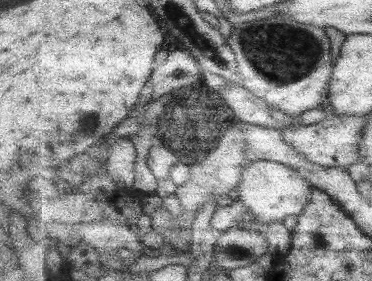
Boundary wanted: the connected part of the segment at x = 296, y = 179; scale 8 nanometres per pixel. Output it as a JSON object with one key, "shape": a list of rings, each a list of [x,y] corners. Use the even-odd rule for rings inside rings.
{"shape":[[[259,160],[245,165],[238,190],[241,192],[240,201],[244,201],[258,215],[258,222],[272,224],[282,223],[290,216],[300,216],[308,208],[315,186],[299,170],[287,164]]]}

